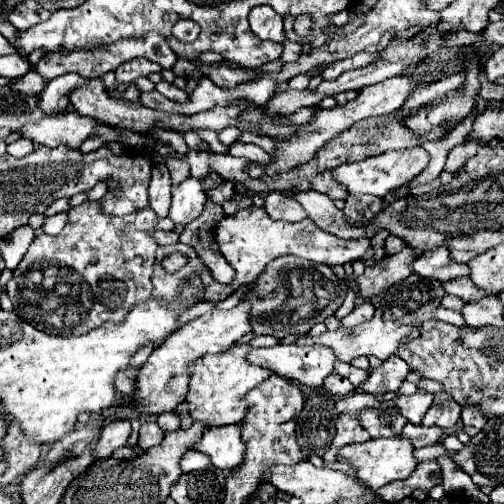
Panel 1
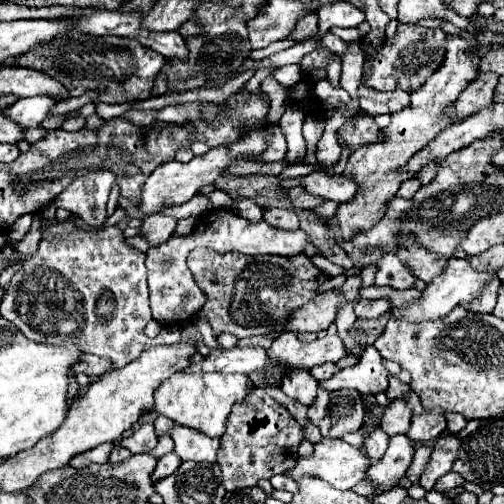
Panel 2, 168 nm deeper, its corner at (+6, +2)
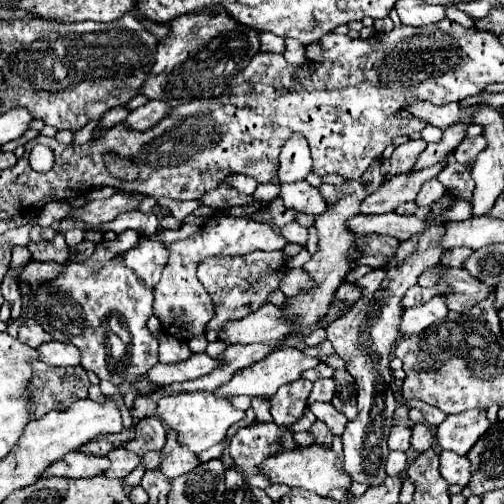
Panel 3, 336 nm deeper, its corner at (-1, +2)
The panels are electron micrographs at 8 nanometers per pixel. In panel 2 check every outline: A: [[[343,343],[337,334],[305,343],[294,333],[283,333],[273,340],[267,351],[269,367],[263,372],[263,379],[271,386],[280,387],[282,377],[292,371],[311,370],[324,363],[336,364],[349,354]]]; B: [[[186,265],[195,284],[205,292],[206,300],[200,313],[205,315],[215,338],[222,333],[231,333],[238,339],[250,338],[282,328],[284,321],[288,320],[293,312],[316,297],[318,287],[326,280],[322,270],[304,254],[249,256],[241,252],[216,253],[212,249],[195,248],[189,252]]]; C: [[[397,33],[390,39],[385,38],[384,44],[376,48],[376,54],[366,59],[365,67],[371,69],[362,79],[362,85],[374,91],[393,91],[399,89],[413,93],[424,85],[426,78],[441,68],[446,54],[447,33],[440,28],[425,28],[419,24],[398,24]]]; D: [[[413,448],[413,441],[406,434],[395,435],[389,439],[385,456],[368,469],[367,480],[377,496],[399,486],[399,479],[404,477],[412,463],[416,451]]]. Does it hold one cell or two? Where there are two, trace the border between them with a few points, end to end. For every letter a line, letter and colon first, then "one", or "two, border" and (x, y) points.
A: one
B: one
C: one
D: one

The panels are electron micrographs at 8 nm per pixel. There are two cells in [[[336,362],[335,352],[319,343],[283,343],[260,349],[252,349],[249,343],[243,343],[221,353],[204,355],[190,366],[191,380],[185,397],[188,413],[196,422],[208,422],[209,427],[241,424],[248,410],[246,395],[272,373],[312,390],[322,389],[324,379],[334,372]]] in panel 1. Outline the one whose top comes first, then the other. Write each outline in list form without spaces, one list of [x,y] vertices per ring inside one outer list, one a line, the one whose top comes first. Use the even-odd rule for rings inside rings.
[[[297,342],[252,349],[247,355],[247,360],[254,363],[254,366],[265,367],[267,370],[271,370],[272,373],[281,375],[283,378],[292,379],[295,384],[306,385],[312,390],[322,389],[324,379],[334,372],[334,365],[337,362],[335,352],[330,347],[319,343],[304,345]]]
[[[243,343],[221,353],[204,355],[192,363],[185,401],[189,404],[188,413],[194,421],[208,422],[209,427],[241,424],[248,410],[246,395],[272,374],[267,368],[248,362],[247,355],[251,351],[252,346]]]

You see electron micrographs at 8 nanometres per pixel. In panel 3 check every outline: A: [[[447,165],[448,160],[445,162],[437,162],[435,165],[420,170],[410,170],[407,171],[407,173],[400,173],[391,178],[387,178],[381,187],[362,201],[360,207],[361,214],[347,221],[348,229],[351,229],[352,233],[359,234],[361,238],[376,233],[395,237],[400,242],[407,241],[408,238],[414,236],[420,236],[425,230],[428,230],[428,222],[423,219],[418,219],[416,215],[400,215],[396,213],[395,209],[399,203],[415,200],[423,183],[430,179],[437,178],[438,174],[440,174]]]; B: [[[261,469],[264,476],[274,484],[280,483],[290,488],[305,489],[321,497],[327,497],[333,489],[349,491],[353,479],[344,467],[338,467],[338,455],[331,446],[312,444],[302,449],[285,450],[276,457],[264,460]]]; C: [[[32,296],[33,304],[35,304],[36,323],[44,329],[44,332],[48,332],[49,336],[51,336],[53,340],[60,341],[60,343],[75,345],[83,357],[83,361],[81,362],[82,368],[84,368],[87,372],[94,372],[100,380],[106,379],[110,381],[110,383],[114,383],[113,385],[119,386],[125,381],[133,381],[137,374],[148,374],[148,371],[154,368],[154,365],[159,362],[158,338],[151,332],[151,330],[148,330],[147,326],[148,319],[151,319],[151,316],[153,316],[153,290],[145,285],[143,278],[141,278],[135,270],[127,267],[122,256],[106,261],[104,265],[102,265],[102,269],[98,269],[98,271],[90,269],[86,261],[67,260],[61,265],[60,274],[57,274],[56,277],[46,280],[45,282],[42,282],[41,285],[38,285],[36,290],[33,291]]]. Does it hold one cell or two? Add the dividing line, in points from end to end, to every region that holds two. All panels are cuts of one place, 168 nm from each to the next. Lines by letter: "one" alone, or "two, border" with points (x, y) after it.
A: two, border (394, 210), (377, 213), (361, 214)
B: one
C: one

